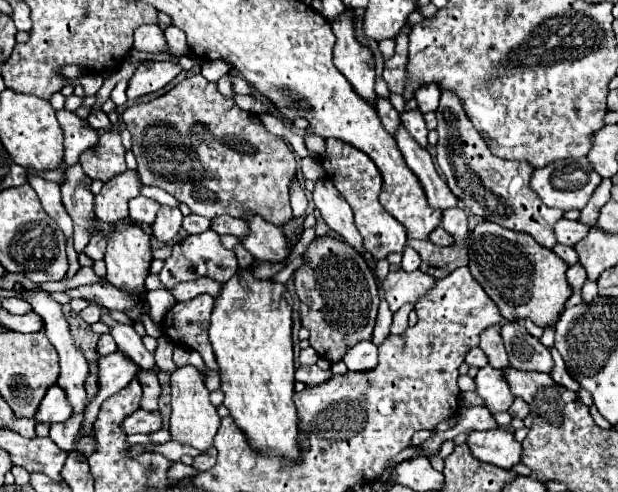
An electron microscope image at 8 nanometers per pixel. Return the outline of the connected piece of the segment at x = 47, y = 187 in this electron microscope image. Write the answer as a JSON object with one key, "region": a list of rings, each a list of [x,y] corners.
{"region":[[[26,175],[26,179],[28,179],[30,187],[38,193],[44,211],[60,225],[64,235],[70,237],[72,235],[72,219],[70,219],[70,215],[66,215],[66,209],[62,207],[62,197],[60,197],[58,185],[52,181],[46,181],[38,175]]]}

